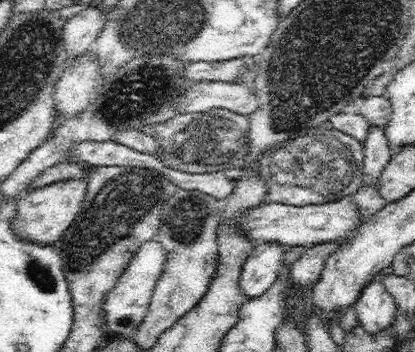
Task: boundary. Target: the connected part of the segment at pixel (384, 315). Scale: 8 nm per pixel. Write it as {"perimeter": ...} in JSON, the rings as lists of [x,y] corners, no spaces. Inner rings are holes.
{"perimeter":[[[375,278],[365,289],[361,290],[354,304],[358,322],[367,332],[377,334],[387,326],[394,324],[399,313],[395,301],[380,278]]]}

